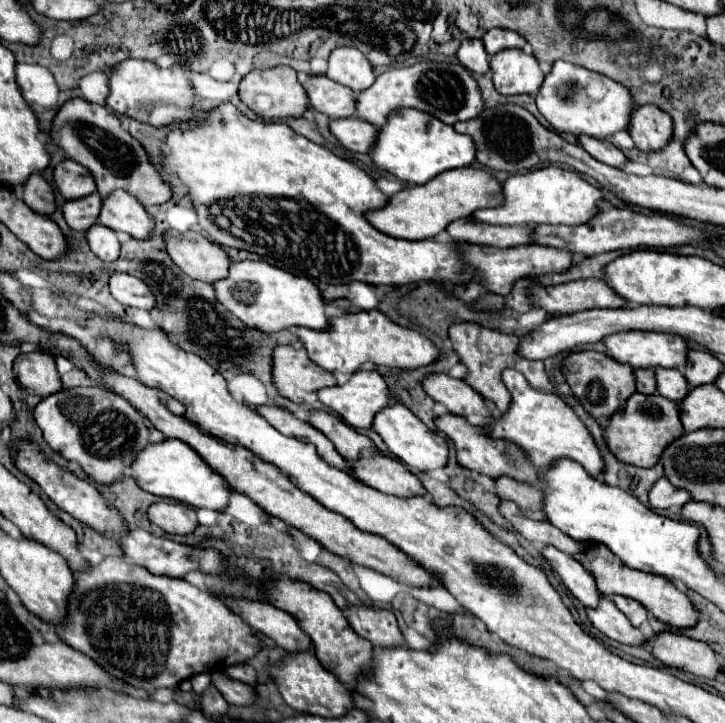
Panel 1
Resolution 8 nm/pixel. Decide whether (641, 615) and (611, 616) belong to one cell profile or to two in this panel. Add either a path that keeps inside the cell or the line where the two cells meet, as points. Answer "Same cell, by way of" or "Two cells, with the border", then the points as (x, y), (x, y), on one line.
Two cells, with the border (610, 596), (617, 609), (627, 617), (628, 622), (631, 622), (633, 627), (639, 628)

